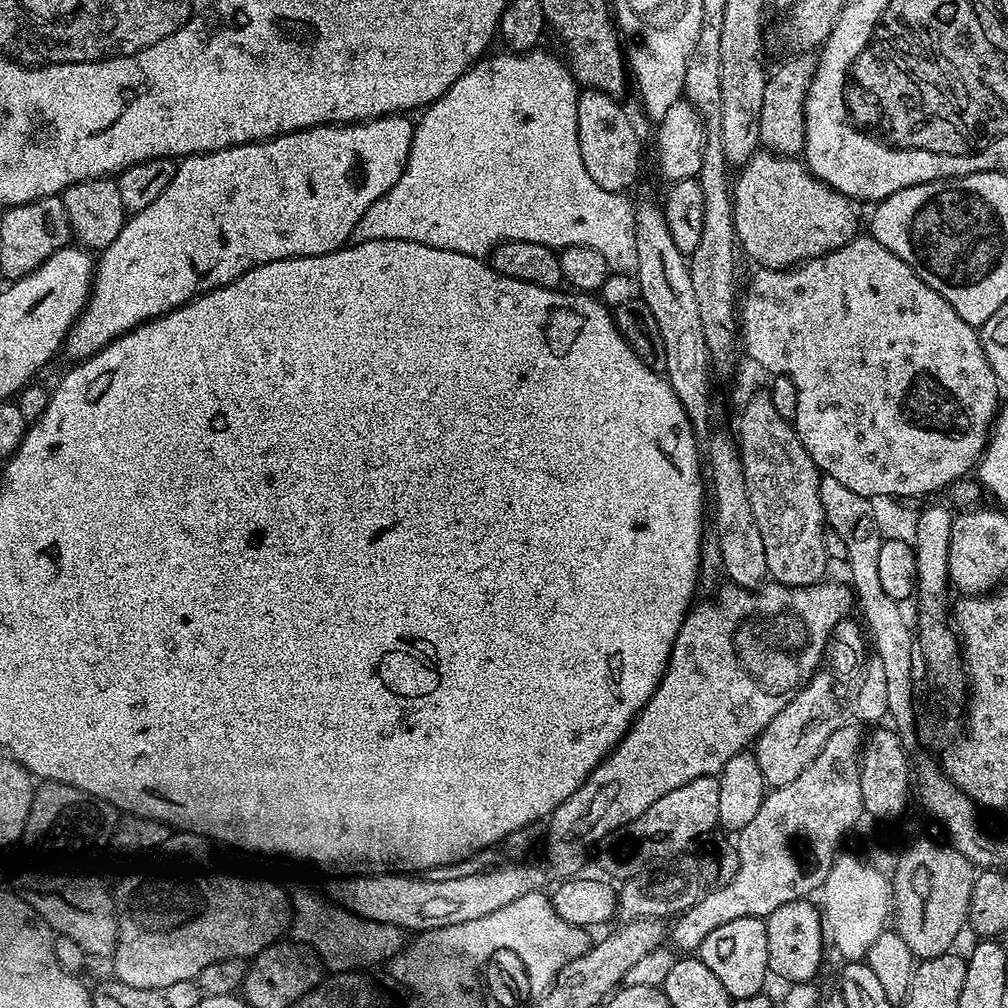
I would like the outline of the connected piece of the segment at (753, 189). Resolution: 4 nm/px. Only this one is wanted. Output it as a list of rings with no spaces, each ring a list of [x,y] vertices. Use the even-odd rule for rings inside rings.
[[[760,150],[744,163],[738,176],[740,181],[737,184],[735,181],[732,192],[732,217],[736,226],[736,238],[743,255],[745,252],[750,259],[757,260],[760,268],[795,268],[805,260],[825,256],[828,252],[837,252],[839,248],[855,240],[861,231],[860,216],[856,213],[857,205],[838,190],[822,183],[817,176],[813,176],[803,159]]]

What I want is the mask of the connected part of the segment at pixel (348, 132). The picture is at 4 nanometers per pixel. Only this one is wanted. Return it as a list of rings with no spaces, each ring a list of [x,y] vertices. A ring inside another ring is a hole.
[[[397,114],[379,116],[377,120],[366,120],[354,124],[319,124],[297,132],[281,132],[270,140],[257,140],[254,144],[239,144],[222,150],[200,152],[196,156],[183,157],[177,163],[176,173],[170,186],[166,186],[166,190],[162,190],[162,195],[153,204],[146,206],[146,210],[131,213],[124,221],[122,234],[118,234],[118,238],[114,238],[114,242],[110,242],[110,246],[99,253],[94,264],[94,279],[88,302],[80,317],[72,324],[72,329],[68,331],[68,339],[64,341],[63,351],[69,352],[73,356],[71,358],[73,361],[87,360],[95,352],[102,351],[111,340],[117,340],[119,336],[126,335],[131,328],[137,328],[139,324],[144,324],[147,320],[165,316],[166,313],[188,304],[197,296],[203,296],[206,292],[226,286],[252,268],[275,260],[289,260],[295,256],[330,254],[334,250],[345,247],[352,240],[352,231],[354,226],[358,226],[362,214],[366,214],[366,210],[370,210],[370,206],[374,206],[374,202],[378,202],[378,198],[382,198],[382,194],[386,194],[386,190],[390,190],[394,182],[402,178],[402,170],[410,154],[414,127],[413,121],[411,119],[408,121],[408,119],[407,115]]]

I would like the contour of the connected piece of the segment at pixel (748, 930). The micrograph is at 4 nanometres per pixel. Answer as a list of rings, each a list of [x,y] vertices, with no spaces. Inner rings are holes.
[[[759,916],[738,918],[734,922],[726,922],[726,926],[718,926],[718,930],[710,930],[706,942],[702,942],[702,946],[698,949],[698,959],[706,966],[710,966],[710,970],[714,970],[714,974],[722,982],[722,986],[726,986],[726,990],[733,1000],[759,996],[765,991],[764,983],[767,982],[768,978],[770,979],[769,958],[768,926]]]

